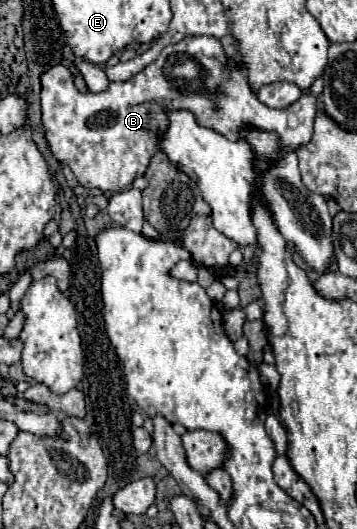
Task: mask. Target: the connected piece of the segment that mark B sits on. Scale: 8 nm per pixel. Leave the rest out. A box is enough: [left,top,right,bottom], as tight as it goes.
[41,36,317,194]

